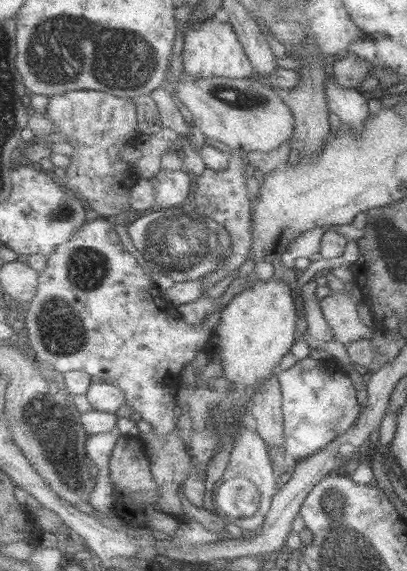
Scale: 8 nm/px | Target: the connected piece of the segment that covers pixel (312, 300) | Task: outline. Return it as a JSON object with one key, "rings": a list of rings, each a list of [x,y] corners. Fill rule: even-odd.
{"rings":[[[315,278],[303,286],[303,300],[307,311],[309,333],[317,340],[335,342],[338,340],[335,329],[331,326],[327,315],[322,307],[322,299],[318,296],[319,284]]]}

